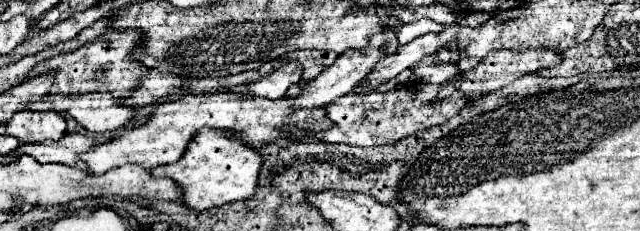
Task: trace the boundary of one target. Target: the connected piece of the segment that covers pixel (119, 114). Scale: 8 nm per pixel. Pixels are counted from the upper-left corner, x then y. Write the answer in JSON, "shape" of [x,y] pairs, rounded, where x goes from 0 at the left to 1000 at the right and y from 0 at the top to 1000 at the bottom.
{"shape":[[[175,407],[72,416],[63,442],[78,442],[78,476],[106,485],[138,571],[175,571],[209,519],[209,476],[181,450]]]}

